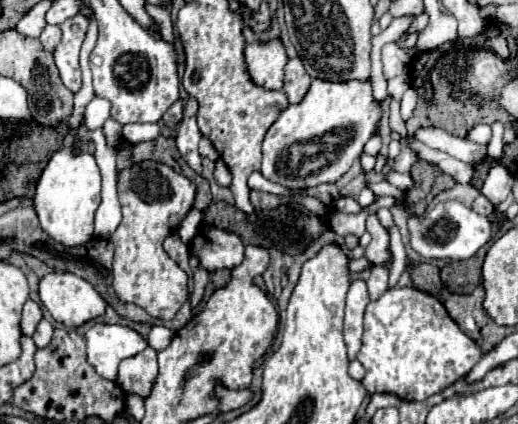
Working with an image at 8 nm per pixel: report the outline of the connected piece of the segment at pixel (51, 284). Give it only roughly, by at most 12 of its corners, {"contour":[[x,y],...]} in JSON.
{"contour":[[70,272],[46,274],[40,300],[68,328],[102,316],[106,302]]}

